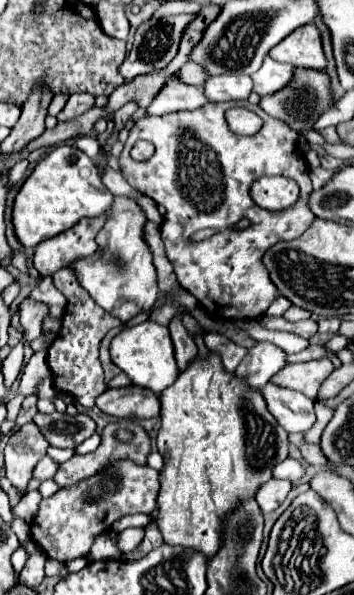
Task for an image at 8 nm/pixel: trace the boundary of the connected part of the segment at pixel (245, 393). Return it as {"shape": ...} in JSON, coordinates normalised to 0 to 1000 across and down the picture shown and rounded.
{"shape":[[[590,592],[585,602],[551,598],[494,645],[449,662],[449,676],[455,719],[444,729],[444,756],[460,766],[460,790],[449,793],[455,824],[444,834],[449,861],[438,881],[466,914],[545,921],[551,928],[602,938],[630,918],[641,867],[658,864],[681,844],[720,837],[732,817],[766,803],[771,787],[816,766],[811,726],[754,689],[737,655],[698,649],[664,625],[641,625],[613,592]]]}

